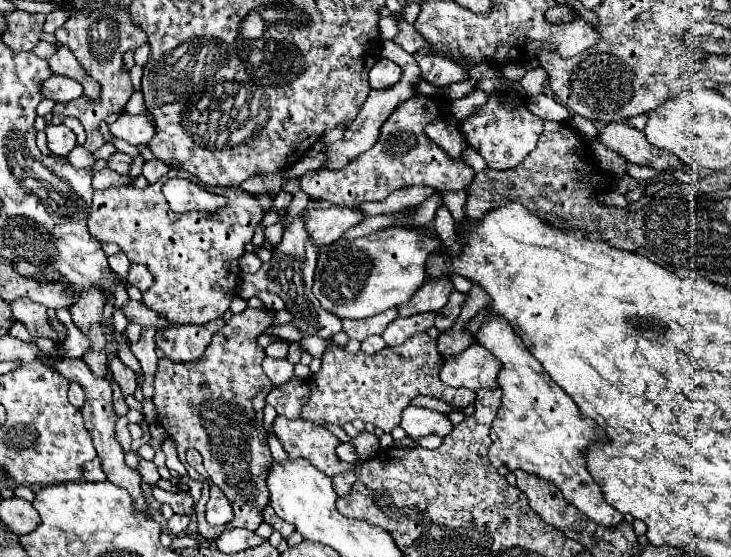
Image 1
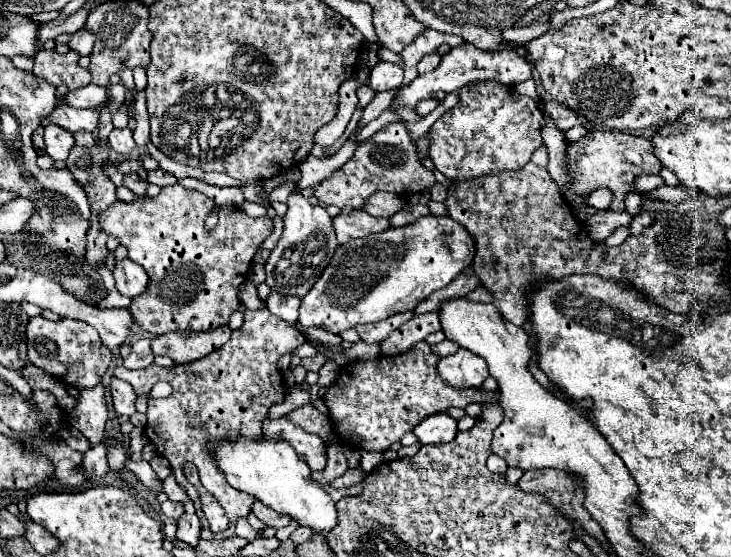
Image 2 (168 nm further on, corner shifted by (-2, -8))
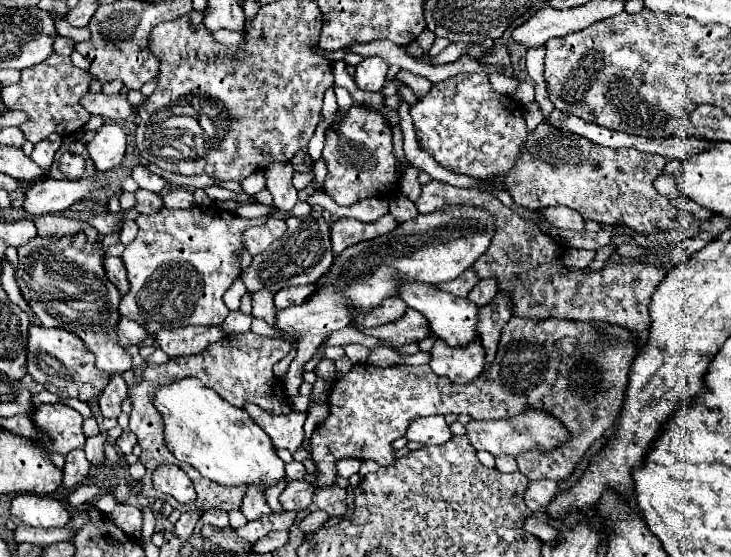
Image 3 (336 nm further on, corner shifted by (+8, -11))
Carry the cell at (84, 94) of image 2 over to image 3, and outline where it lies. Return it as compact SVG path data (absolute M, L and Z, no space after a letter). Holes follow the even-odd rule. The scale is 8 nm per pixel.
M86 92L80 98L80 102L90 114L98 114L106 120L126 120L132 116L132 106L128 104L126 96L122 96L122 94L106 96L102 92L98 92L98 94Z

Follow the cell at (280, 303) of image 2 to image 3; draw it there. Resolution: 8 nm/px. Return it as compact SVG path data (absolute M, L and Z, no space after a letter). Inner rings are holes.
M318 283L307 284L304 286L292 286L292 288L284 288L280 292L274 294L274 306L278 310L284 310L288 306L294 306L294 304L302 304L306 298L310 297L312 292L316 291Z

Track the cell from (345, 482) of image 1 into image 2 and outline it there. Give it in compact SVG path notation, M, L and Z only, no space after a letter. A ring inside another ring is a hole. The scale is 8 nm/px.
M356 467L356 469L348 469L342 477L332 481L332 487L334 489L348 489L360 481L362 481L362 471L360 471L360 467Z

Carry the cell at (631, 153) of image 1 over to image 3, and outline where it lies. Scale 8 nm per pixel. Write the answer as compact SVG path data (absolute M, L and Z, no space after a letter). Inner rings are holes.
M542 122L528 134L526 152L522 152L518 168L506 174L506 186L514 202L530 210L564 204L588 220L604 224L622 222L642 234L688 228L694 216L674 208L668 198L658 194L652 186L664 166L666 158L658 154L646 154L634 148L598 146L582 136L562 132Z

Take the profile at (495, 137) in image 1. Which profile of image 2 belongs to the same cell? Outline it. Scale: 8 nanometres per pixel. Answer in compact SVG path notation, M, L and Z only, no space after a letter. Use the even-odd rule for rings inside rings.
M478 81L458 91L458 103L430 129L428 157L448 179L476 179L498 171L522 169L542 145L542 111L530 97L498 81Z

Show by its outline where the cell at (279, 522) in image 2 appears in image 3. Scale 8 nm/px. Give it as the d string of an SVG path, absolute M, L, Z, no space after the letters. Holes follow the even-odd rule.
M248 488L246 490L246 496L242 500L240 510L246 516L246 520L258 520L260 516L272 514L272 508L266 504L266 498L262 496L262 492L258 492L258 488Z

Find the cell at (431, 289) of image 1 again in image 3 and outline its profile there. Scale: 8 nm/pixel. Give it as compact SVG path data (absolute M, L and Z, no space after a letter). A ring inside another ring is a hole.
M468 268L462 276L458 276L458 280L450 280L450 282L446 282L446 284L440 284L440 288L442 288L444 292L454 294L454 296L462 296L462 298L466 298L468 292L476 286L478 280L480 280L480 278L474 274L474 270Z

